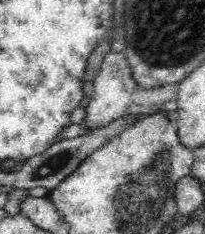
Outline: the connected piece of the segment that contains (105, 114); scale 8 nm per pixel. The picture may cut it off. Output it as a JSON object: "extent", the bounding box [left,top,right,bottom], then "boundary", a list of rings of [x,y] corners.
{"extent":[82,52,137,129],"boundary":[[[110,52],[102,61],[100,71],[93,79],[94,90],[92,98],[84,102],[87,109],[87,117],[82,121],[87,127],[96,129],[105,126],[107,123],[124,116],[131,111],[132,95],[136,91],[137,83],[131,76],[131,69],[129,68],[124,52]]]}

